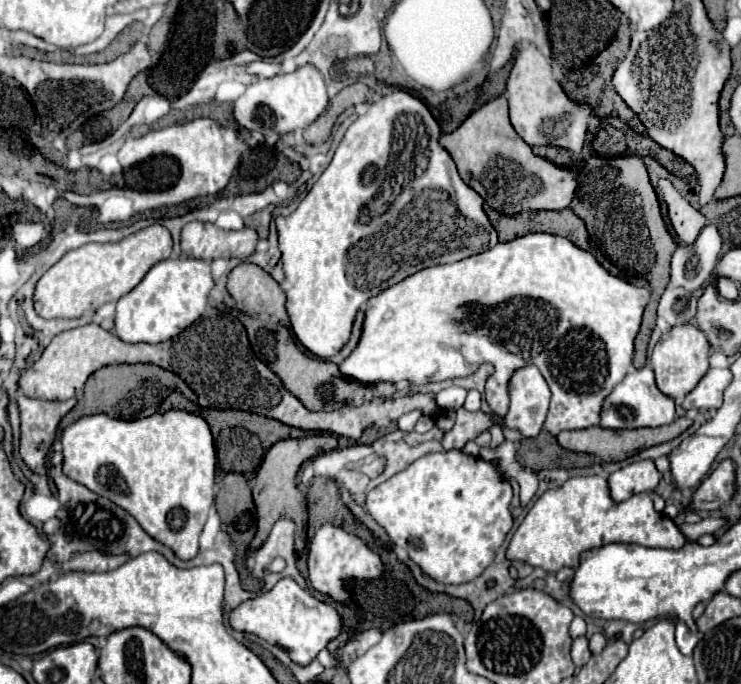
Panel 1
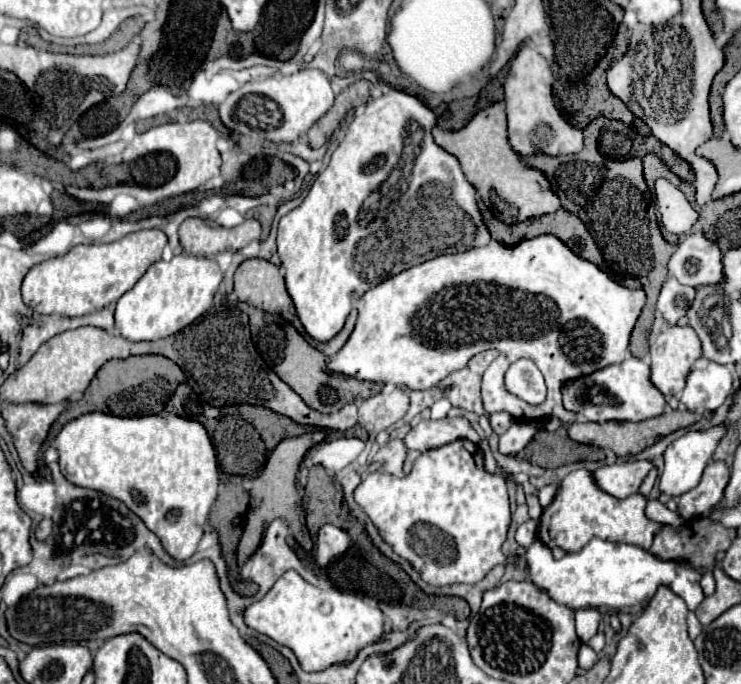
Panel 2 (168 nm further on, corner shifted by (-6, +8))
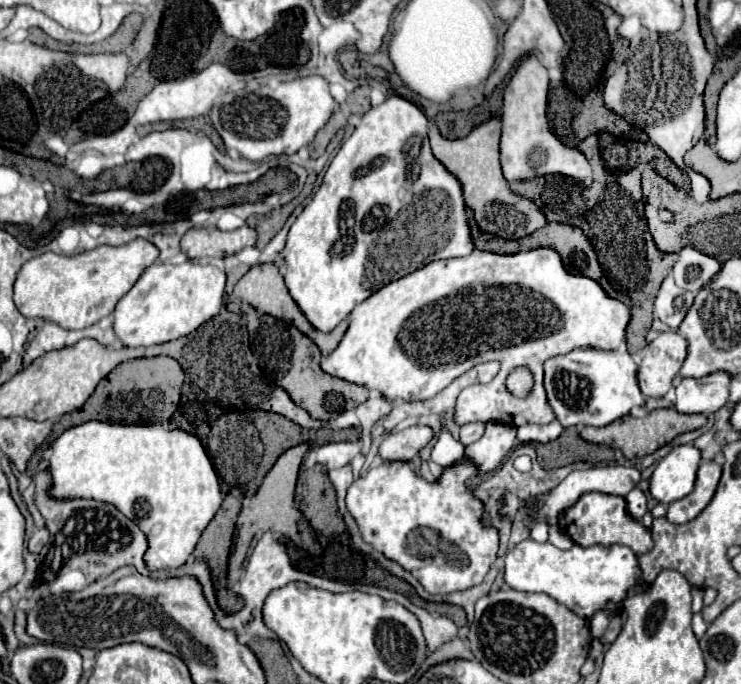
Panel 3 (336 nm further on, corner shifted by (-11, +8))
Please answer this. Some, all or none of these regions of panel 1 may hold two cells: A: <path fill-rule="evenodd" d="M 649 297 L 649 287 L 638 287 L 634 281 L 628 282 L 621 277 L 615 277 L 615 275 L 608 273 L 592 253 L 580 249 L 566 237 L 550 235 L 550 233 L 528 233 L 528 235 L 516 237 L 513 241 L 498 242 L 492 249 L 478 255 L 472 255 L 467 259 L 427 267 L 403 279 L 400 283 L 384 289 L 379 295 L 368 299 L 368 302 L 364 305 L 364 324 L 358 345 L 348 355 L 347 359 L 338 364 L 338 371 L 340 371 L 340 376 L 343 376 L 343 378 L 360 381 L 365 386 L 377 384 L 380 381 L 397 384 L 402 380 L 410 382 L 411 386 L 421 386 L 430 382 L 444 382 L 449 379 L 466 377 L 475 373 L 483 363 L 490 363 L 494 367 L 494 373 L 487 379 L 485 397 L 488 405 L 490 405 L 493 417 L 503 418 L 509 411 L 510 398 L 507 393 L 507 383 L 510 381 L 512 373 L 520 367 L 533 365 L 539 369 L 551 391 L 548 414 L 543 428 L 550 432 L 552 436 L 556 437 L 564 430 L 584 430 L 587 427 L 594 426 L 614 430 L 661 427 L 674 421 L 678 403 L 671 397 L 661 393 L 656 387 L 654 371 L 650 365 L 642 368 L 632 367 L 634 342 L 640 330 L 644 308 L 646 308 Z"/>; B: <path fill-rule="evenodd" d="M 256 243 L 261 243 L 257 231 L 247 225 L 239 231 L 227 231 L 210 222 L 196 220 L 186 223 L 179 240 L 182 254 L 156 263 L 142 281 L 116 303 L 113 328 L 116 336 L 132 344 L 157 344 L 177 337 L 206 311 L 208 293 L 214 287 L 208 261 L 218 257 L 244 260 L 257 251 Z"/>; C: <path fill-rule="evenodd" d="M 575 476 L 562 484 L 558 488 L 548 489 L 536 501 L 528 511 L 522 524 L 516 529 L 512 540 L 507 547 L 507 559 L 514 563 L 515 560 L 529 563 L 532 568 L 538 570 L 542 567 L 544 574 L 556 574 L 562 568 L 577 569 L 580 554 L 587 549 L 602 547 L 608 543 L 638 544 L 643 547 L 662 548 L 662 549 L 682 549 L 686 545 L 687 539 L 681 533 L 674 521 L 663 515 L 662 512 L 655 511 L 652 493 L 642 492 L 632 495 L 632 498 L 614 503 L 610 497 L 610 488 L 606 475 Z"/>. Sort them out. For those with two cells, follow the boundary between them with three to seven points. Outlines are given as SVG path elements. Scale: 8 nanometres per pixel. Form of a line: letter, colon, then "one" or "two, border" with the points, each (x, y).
A: two, border (631, 366), (603, 400), (597, 425)
B: two, border (182, 253), (185, 252), (189, 256), (195, 256), (207, 261)
C: one

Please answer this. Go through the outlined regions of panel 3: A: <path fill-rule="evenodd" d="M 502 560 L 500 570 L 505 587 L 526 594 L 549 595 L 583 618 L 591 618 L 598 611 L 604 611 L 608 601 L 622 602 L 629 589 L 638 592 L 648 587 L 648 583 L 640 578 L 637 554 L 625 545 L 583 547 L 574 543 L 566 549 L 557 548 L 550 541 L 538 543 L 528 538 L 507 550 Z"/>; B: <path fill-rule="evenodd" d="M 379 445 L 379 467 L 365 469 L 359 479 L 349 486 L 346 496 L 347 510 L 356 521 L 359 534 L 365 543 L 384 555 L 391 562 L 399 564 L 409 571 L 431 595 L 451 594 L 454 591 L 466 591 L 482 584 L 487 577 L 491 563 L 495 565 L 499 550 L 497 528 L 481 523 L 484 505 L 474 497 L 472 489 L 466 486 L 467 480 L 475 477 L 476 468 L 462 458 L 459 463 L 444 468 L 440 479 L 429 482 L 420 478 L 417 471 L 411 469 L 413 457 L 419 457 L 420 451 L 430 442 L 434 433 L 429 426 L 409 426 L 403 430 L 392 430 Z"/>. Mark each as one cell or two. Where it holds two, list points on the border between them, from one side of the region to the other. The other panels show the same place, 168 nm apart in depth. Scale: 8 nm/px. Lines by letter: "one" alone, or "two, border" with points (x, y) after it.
A: one
B: two, border (381, 462), (407, 461), (410, 463)

